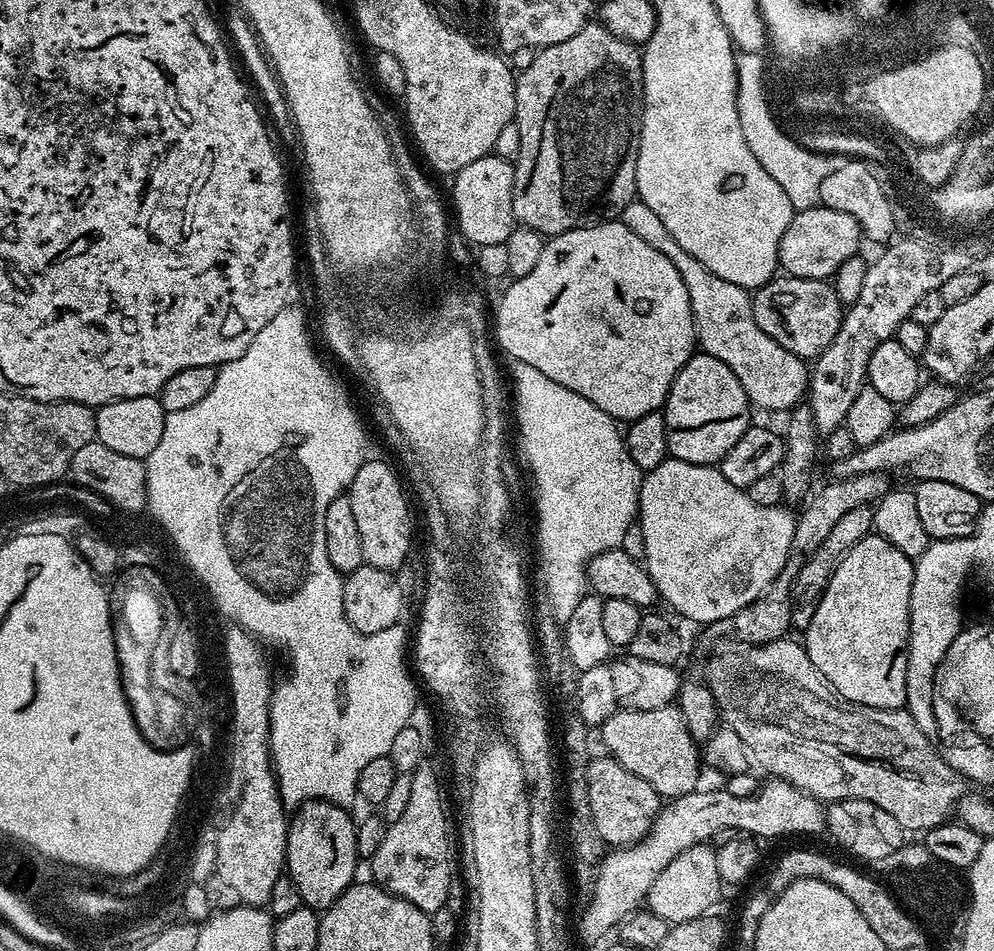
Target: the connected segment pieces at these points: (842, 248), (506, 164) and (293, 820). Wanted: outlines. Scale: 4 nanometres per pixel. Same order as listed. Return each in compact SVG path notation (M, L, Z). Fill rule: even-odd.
M823 206L801 208L793 215L790 226L786 226L786 234L782 234L782 242L778 242L779 267L789 276L828 280L835 277L838 266L842 266L842 262L846 262L861 251L860 240L862 241L860 227L858 222L854 222L854 218L850 218L850 214L842 214L842 210L830 210Z
M495 154L478 158L470 166L462 166L454 174L452 184L452 204L456 207L458 231L472 246L494 246L504 244L510 238L516 224L514 214L514 174L513 161L503 160Z
M307 800L291 813L288 822L288 841L284 863L286 875L298 886L298 894L302 894L305 905L309 908L323 910L331 906L344 891L357 879L356 864L356 827L357 821L348 817L347 807L331 804L329 800Z

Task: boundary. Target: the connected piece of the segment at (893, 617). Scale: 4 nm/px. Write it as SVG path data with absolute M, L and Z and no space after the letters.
M875 534L862 538L862 542L854 545L838 562L826 586L826 594L822 594L822 602L818 602L814 618L810 618L810 626L803 629L802 643L810 662L814 662L825 682L844 700L875 708L904 708L907 705L908 631L915 573L914 562L909 556Z

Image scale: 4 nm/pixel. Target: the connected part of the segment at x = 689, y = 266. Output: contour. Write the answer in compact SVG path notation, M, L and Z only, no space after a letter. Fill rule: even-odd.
M638 198L632 200L630 206L620 212L618 219L621 224L630 226L630 230L634 230L642 242L666 254L666 258L678 266L678 274L682 274L682 282L686 282L686 290L690 294L692 321L696 323L699 347L734 370L734 378L742 382L742 390L746 390L749 405L756 407L757 404L768 412L784 414L805 399L809 365L801 357L790 354L790 350L778 346L770 334L762 334L758 322L754 322L749 289L734 286L734 282L726 282L726 278L718 278L718 274L706 270L706 266L702 266L694 254L686 254L686 250L682 250L682 246L670 238L670 230L662 226L658 214L654 214L646 202Z

